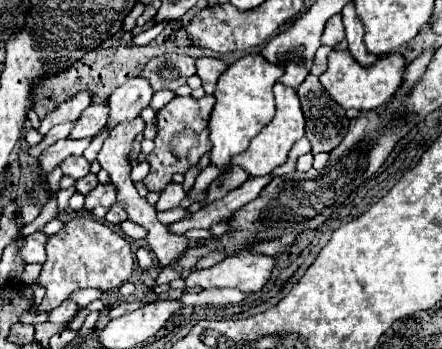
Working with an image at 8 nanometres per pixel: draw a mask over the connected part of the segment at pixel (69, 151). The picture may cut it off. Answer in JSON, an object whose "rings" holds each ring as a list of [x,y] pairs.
{"rings":[[[66,138],[66,140],[58,140],[56,144],[52,144],[50,148],[46,148],[42,152],[42,156],[38,158],[40,162],[40,168],[42,168],[42,174],[46,172],[52,172],[56,164],[62,164],[64,158],[68,156],[80,156],[86,148],[88,148],[90,140],[84,138],[84,140],[72,140],[72,138]]]}

